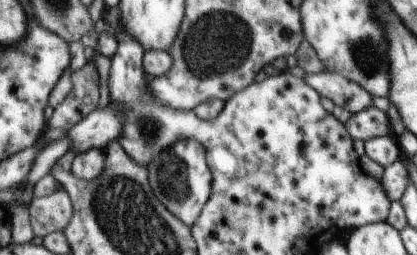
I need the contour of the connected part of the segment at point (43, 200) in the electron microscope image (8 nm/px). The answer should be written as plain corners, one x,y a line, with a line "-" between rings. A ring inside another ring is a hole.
63,188
50,196
33,197
29,213
34,234
42,237
63,231
74,214
71,198

